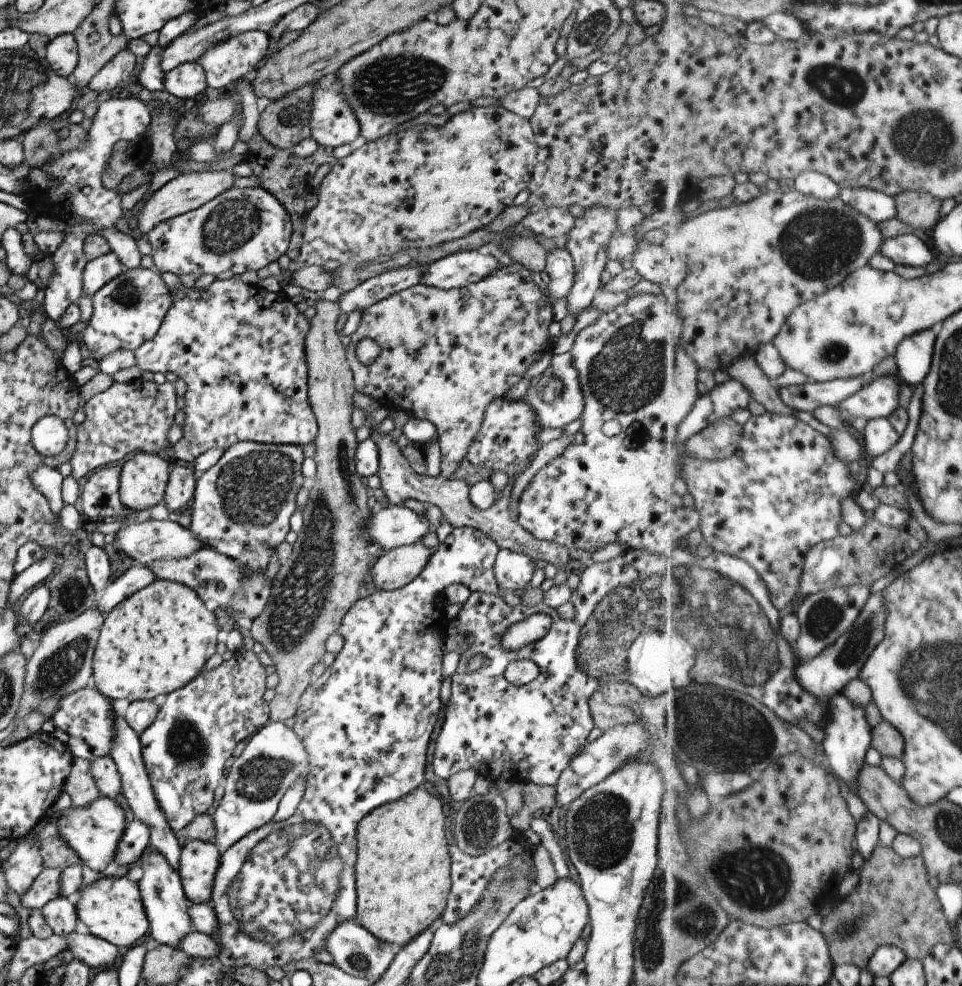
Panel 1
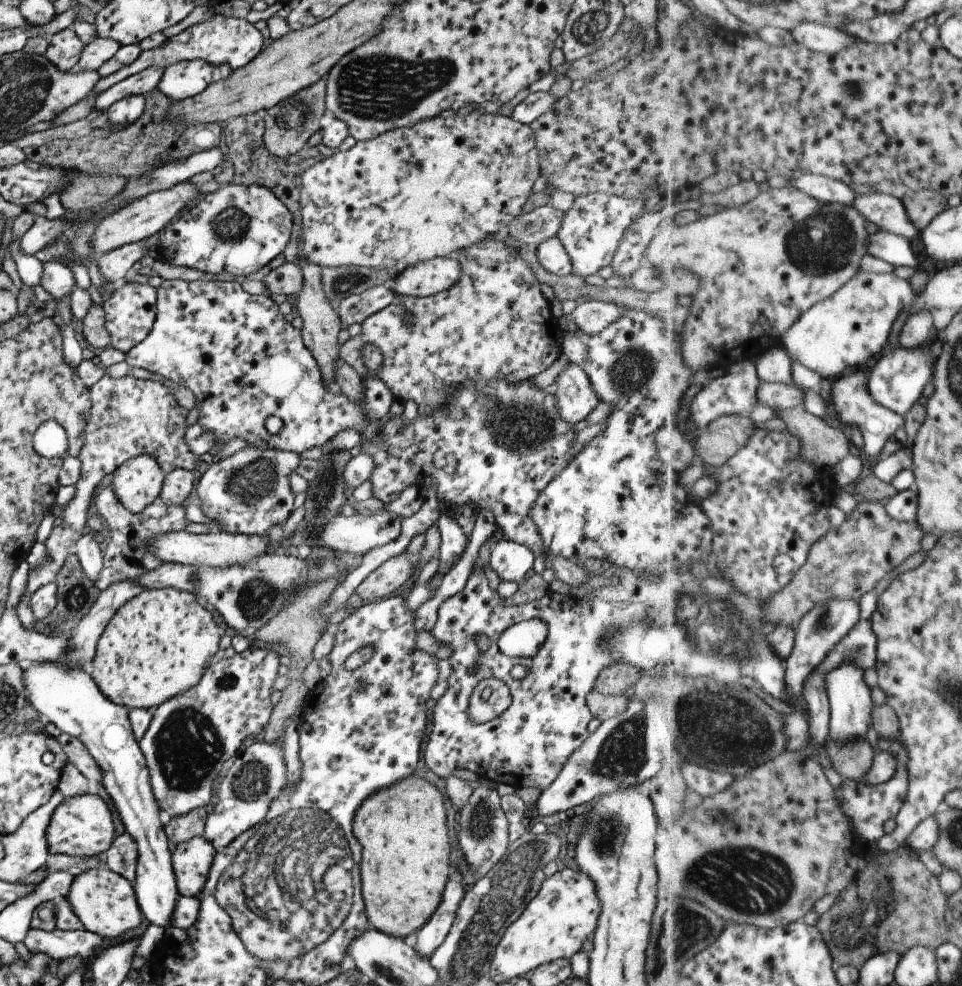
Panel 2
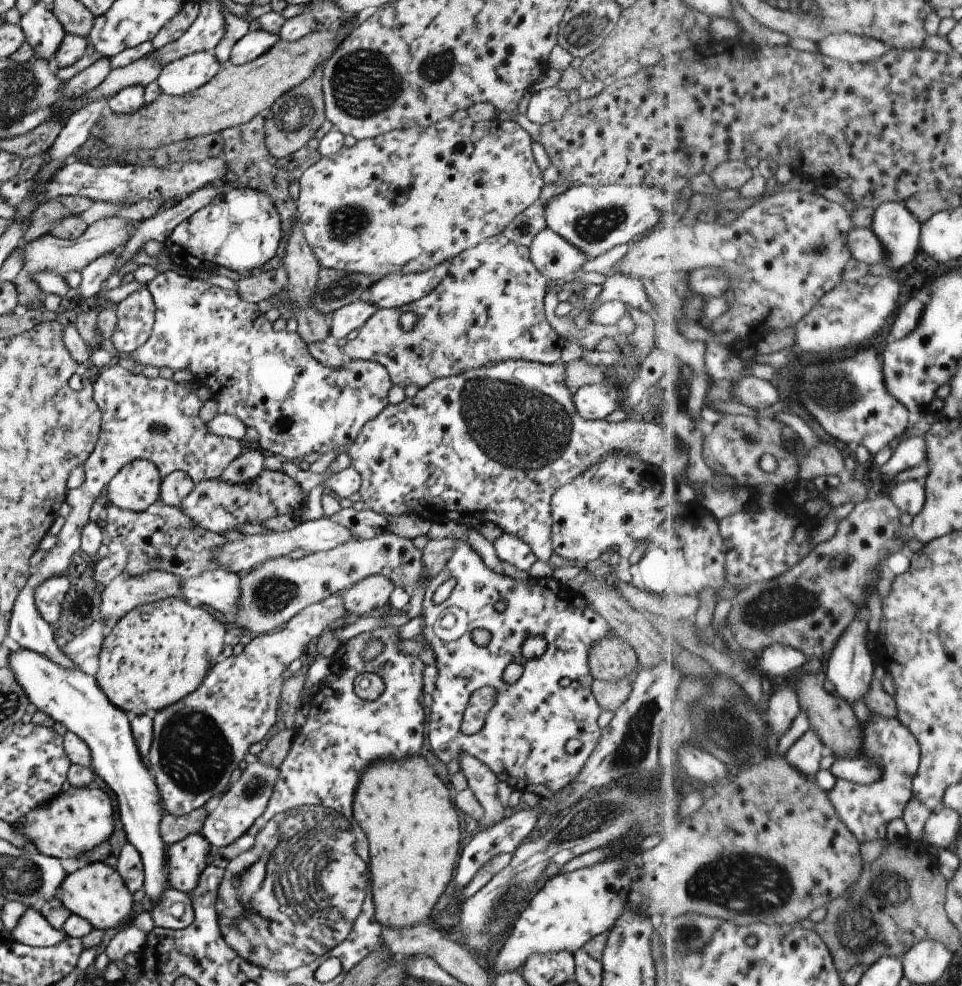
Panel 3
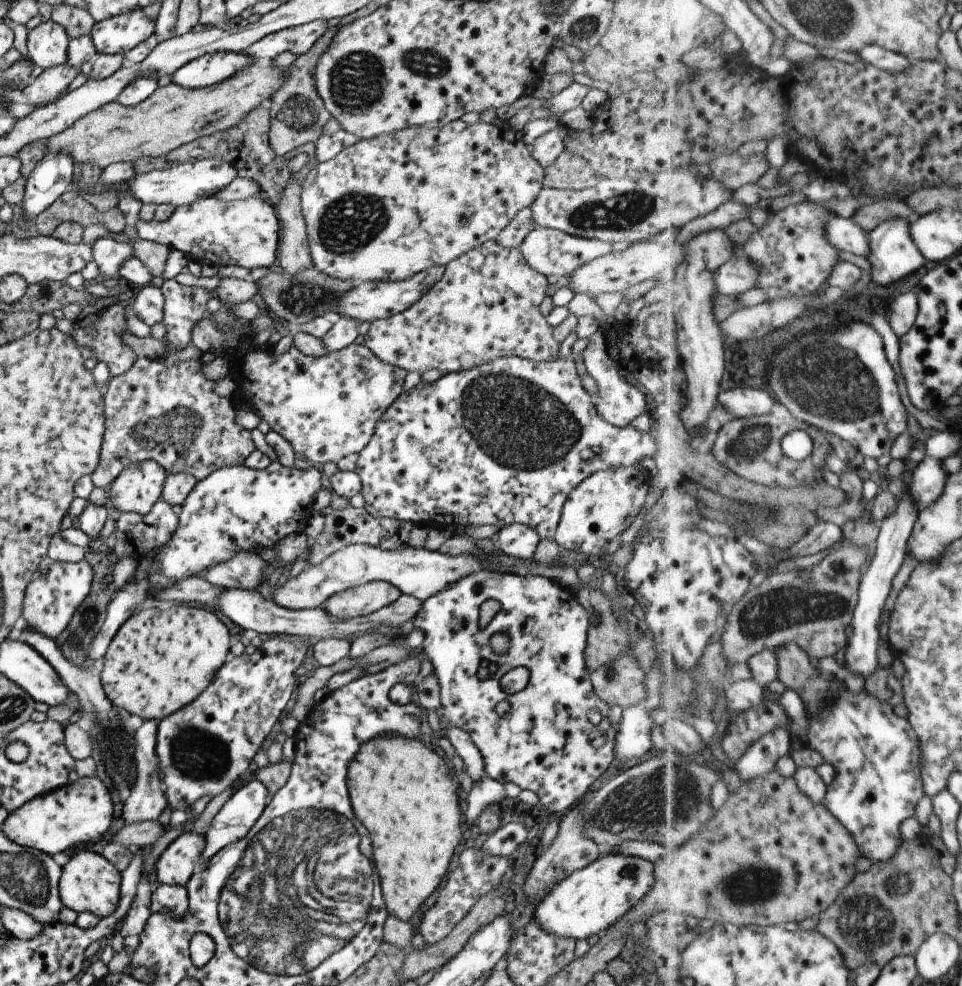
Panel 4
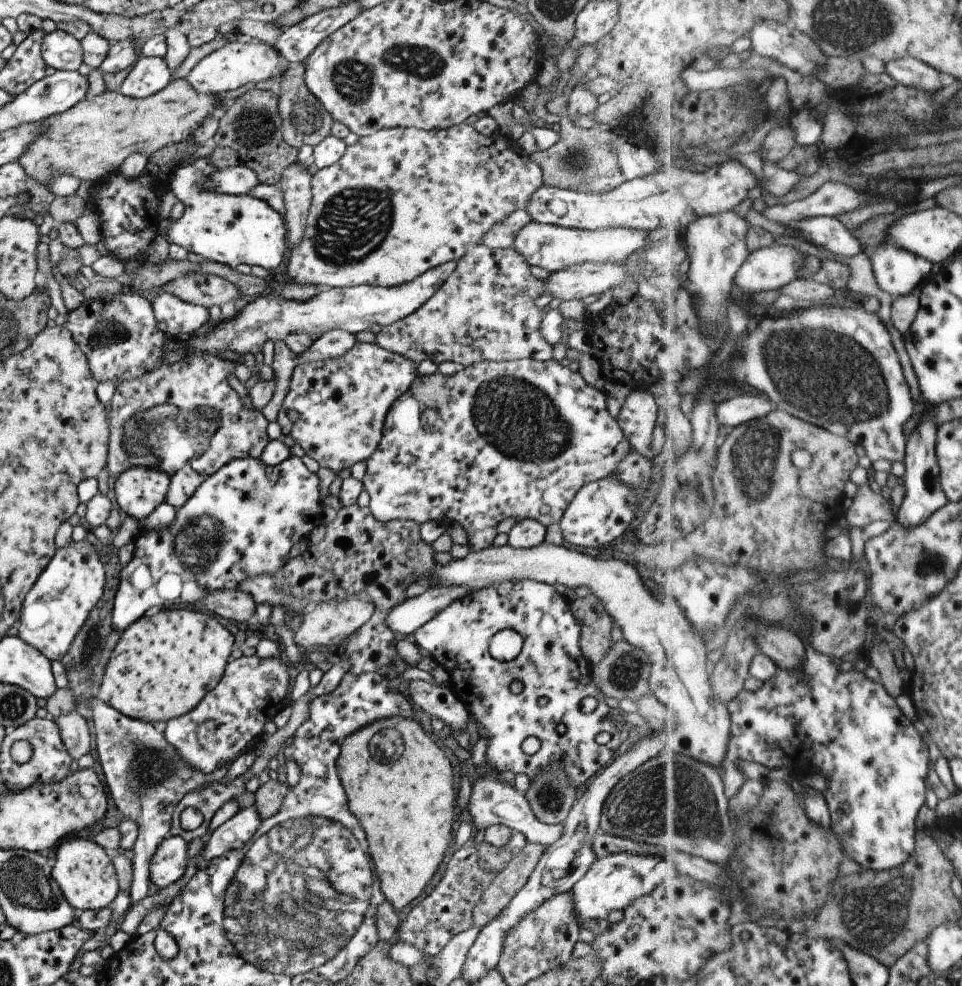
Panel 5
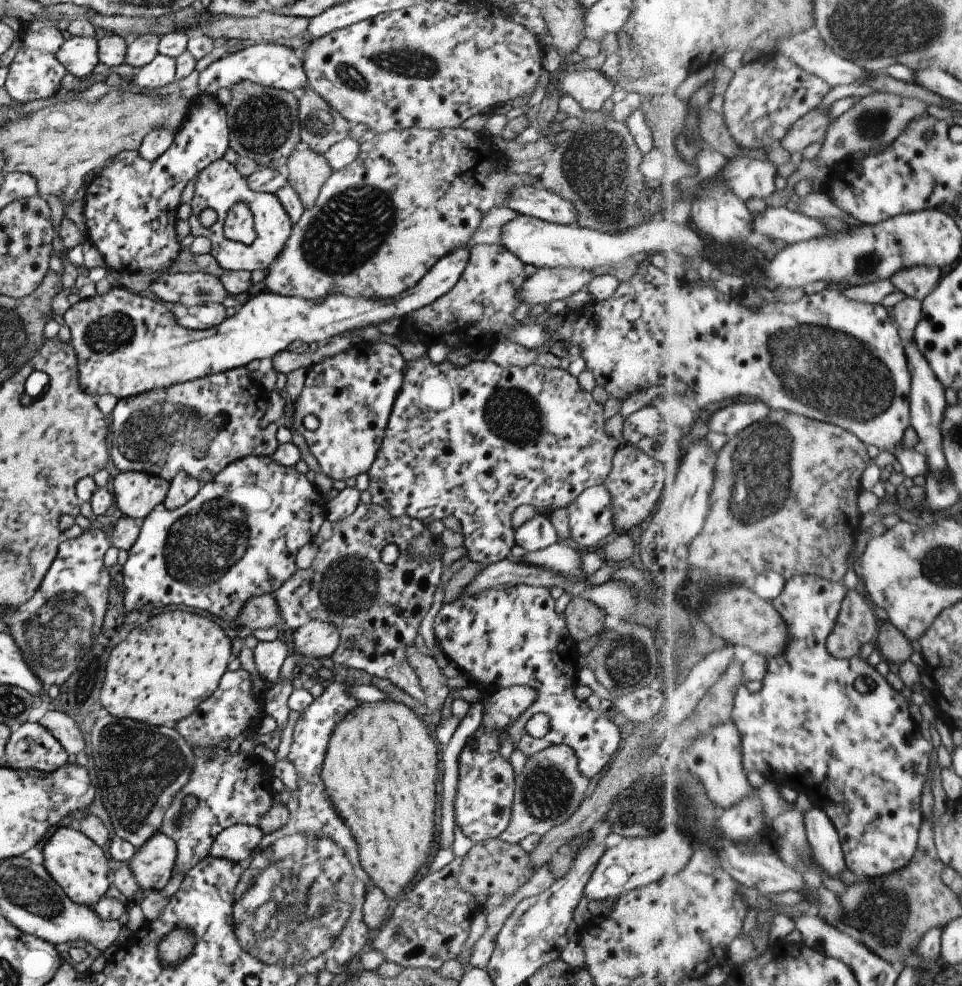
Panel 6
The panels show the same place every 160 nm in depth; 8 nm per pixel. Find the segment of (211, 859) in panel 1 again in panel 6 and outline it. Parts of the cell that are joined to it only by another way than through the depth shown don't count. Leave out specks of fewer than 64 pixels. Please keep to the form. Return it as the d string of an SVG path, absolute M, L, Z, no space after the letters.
M162 832L153 833L146 843L134 849L127 862L140 891L161 891L175 868L176 844Z

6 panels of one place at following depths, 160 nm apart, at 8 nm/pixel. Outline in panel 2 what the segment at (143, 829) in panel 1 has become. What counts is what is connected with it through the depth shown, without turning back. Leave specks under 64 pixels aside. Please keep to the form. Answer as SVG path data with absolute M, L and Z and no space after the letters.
M124 832L114 838L111 847L105 852L105 866L110 872L119 874L131 885L136 876L138 853L133 838Z

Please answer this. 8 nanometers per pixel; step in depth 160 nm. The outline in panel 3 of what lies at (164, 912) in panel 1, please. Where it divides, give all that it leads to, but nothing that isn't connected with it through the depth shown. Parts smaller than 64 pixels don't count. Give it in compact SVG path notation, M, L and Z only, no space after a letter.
M14 647L10 649L7 655L7 664L13 673L16 683L25 692L28 701L36 706L37 711L44 712L50 716L54 722L60 722L67 731L71 731L78 736L90 750L91 764L90 768L105 782L107 788L115 794L119 818L122 822L122 828L126 839L131 843L139 853L143 867L143 890L150 900L154 903L160 899L161 892L167 887L166 868L165 868L165 844L161 840L158 827L163 816L162 802L155 786L155 781L148 768L141 762L142 756L139 754L130 729L130 716L124 713L120 708L113 706L103 691L97 686L96 680L85 673L82 673L77 666L75 668L61 668L58 664L50 661L48 658L37 654L36 652Z

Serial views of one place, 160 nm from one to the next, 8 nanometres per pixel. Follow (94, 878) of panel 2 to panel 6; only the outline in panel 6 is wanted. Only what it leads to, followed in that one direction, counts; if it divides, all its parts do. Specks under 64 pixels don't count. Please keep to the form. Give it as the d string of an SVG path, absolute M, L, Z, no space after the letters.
M59 826L49 835L42 850L42 865L62 891L77 904L92 907L103 896L112 893L107 880L107 858L101 847L81 831Z

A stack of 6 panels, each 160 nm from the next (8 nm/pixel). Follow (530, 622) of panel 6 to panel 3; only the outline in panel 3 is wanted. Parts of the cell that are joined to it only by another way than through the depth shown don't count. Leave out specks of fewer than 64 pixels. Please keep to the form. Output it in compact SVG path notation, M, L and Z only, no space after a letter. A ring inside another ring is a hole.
M458 540L455 545L454 552L449 557L449 560L445 563L445 566L431 579L425 586L425 592L422 600L421 612L422 621L424 626L422 627L419 638L423 643L429 644L431 650L433 650L435 668L437 669L435 686L430 695L432 696L432 704L430 706L429 720L427 720L427 740L431 750L433 750L434 755L441 760L443 763L447 763L450 760L458 760L458 756L461 753L466 755L473 756L474 759L480 760L493 774L497 777L498 781L508 784L512 790L519 790L519 792L536 794L540 799L551 799L553 795L561 792L562 789L569 786L576 776L580 773L580 770L583 768L589 753L593 750L593 747L596 746L597 741L599 740L601 729L597 727L597 716L601 712L599 705L596 703L594 696L591 694L591 685L593 678L590 675L588 669L588 648L596 641L600 640L601 637L606 637L611 632L606 624L604 618L598 613L595 612L585 601L584 597L581 596L579 591L574 591L570 587L567 587L565 583L558 583L553 579L553 577L534 577L528 579L527 581L514 580L511 577L503 575L503 573L497 574L493 572L490 568L487 568L481 558L477 556L476 552L473 552L473 549L466 543L466 541ZM449 578L455 578L455 586L449 596L444 599L434 595L434 590L443 584L445 580ZM457 610L461 614L467 616L467 630L465 634L457 640L443 640L445 638L445 628L449 628L453 624L457 624ZM475 628L487 630L490 634L490 640L485 646L478 646L471 641L471 631ZM529 637L541 637L546 642L545 650L541 656L535 658L526 659L520 651L522 642ZM509 663L517 663L522 666L522 673L519 677L519 680L515 684L508 685L503 682L502 679L502 670ZM481 687L491 687L496 692L495 702L493 706L489 708L486 712L483 726L481 730L478 730L475 734L464 735L460 731L460 724L462 721L462 714L466 704L468 703L471 693Z

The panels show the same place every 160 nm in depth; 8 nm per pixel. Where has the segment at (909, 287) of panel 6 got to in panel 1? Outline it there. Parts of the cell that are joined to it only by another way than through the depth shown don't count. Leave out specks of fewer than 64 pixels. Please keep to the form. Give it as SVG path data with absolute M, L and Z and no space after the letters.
M844 188L839 197L879 225L898 216L896 198L875 189Z

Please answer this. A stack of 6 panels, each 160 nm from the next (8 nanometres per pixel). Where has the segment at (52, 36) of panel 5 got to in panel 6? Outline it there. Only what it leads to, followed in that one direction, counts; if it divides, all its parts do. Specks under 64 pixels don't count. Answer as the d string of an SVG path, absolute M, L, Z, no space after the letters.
M73 37L63 41L56 52L57 60L69 74L79 79L91 73L99 62L97 56L97 38Z

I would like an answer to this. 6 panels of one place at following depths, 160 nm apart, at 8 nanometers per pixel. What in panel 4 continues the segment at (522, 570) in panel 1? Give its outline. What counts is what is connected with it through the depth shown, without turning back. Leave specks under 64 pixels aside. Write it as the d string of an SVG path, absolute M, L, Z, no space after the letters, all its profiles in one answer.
M511 523L501 526L493 540L495 550L523 562L532 559L540 538L529 525Z

